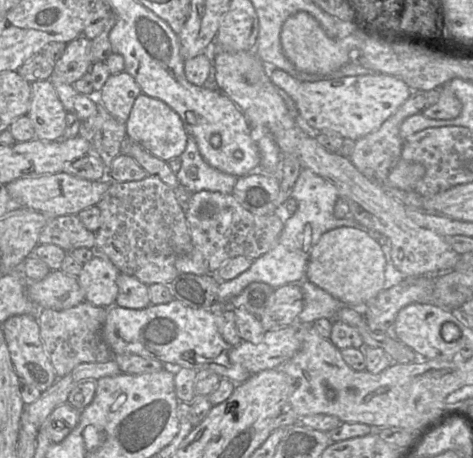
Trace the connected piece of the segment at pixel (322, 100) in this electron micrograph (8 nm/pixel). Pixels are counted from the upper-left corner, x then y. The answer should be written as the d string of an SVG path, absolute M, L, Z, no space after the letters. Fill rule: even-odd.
M269 68L272 83L295 103L301 118L314 132L336 133L357 141L376 131L409 98L410 88L402 80L376 73L319 81L299 81L283 70Z

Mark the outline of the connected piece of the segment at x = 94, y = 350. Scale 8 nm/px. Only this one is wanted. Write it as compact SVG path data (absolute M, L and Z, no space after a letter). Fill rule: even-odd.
M87 301L65 310L38 311L40 336L58 378L66 376L81 363L103 363L114 358L113 352L103 338L107 311L108 308L95 306Z

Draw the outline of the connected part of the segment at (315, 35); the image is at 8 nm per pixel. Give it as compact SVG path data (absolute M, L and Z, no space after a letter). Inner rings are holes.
M297 12L290 16L283 24L280 42L285 57L294 67L315 77L329 77L341 67L358 57L360 39L349 35L340 40L329 38L319 23L306 12Z

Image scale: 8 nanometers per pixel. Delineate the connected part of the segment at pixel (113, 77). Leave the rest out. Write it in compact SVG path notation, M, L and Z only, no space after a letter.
M125 70L111 74L96 99L118 120L126 124L136 98L142 90L135 78Z

